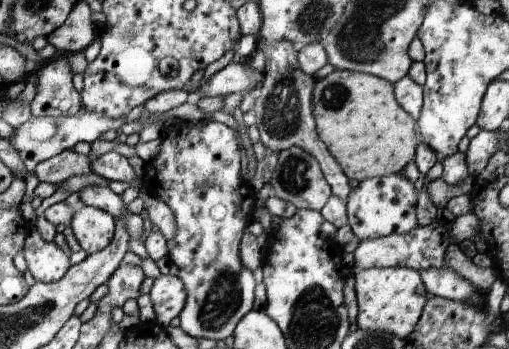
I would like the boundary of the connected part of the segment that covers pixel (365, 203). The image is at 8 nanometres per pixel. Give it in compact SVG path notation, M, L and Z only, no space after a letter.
M403 174L375 177L361 181L347 198L347 226L362 241L397 233L411 234L419 225L416 218L417 196L415 184Z

